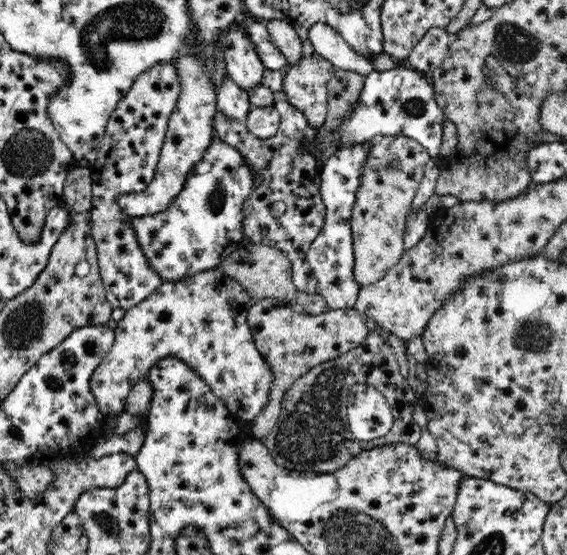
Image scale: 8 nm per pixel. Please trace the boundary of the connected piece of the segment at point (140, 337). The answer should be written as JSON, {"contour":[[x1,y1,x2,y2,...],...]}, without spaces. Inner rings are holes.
{"contour":[[219,266,185,278,164,281,144,302,126,311,125,317,114,330,113,347,103,363,94,371,91,389,101,412,107,416,122,413,131,388,145,381,159,360,174,357,195,370,195,373,211,386,213,393,227,403,227,407,238,420,251,422,257,418,271,400,275,374,271,364,257,349,255,338,248,326,248,313,255,302,251,291,247,291,239,281,224,274]]}

